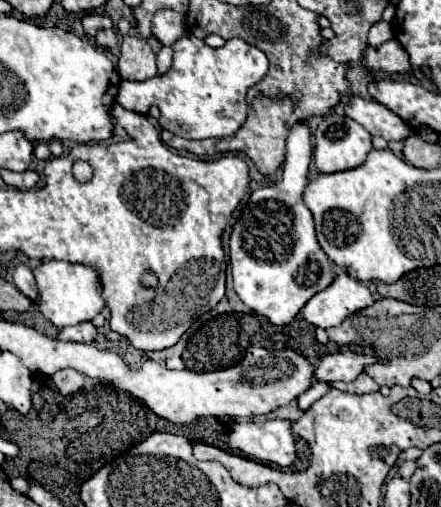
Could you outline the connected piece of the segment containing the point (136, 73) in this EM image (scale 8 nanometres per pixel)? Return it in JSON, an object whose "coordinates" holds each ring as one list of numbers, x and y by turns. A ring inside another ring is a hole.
{"coordinates":[[125,35,117,63,119,75,129,81,143,81,157,75,157,55,143,37]]}

